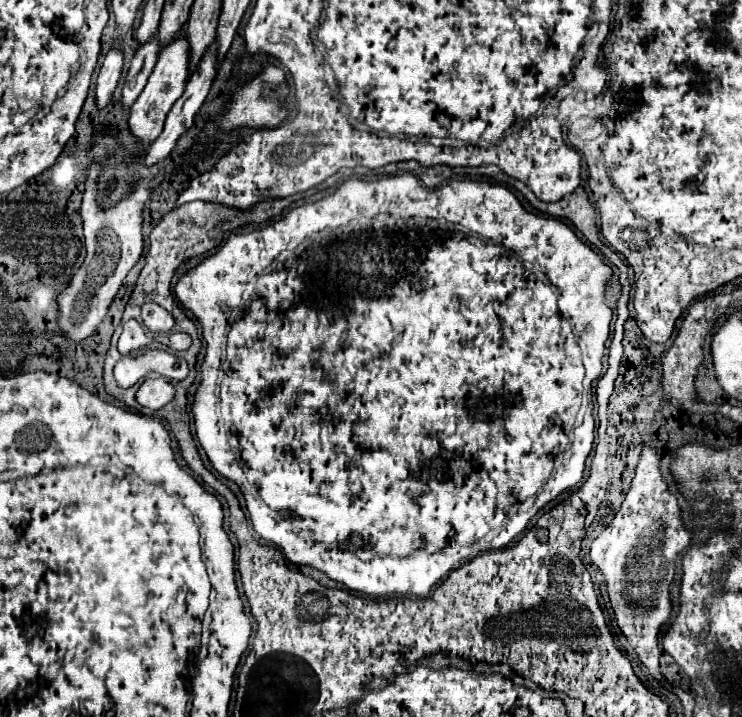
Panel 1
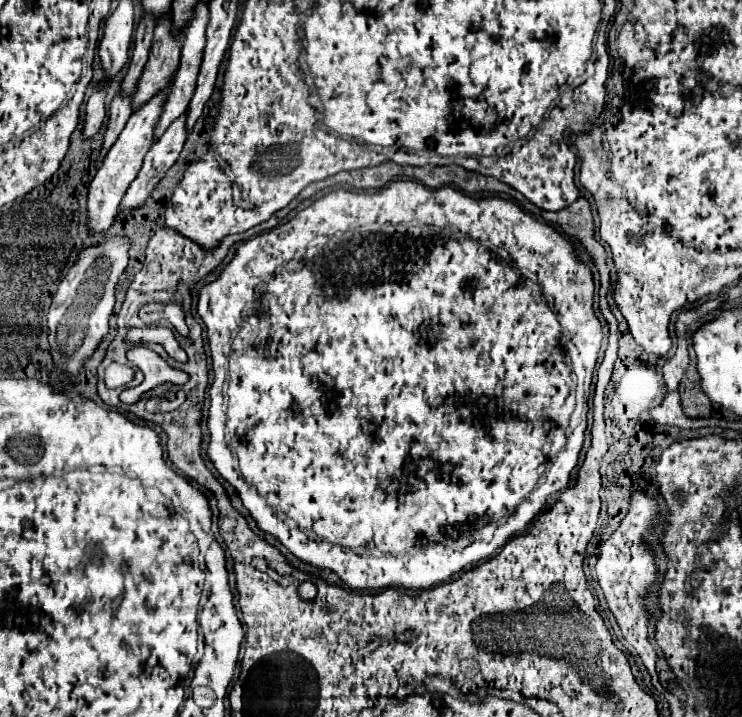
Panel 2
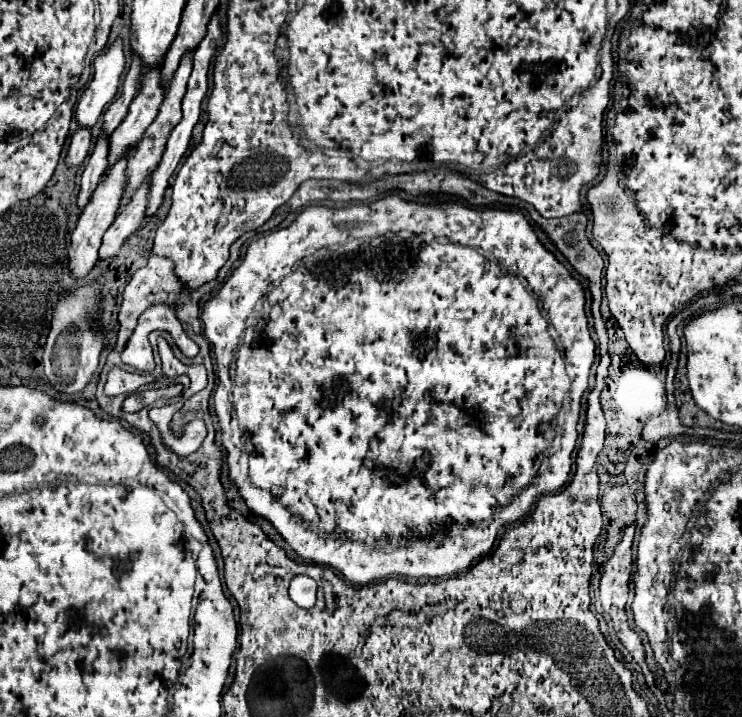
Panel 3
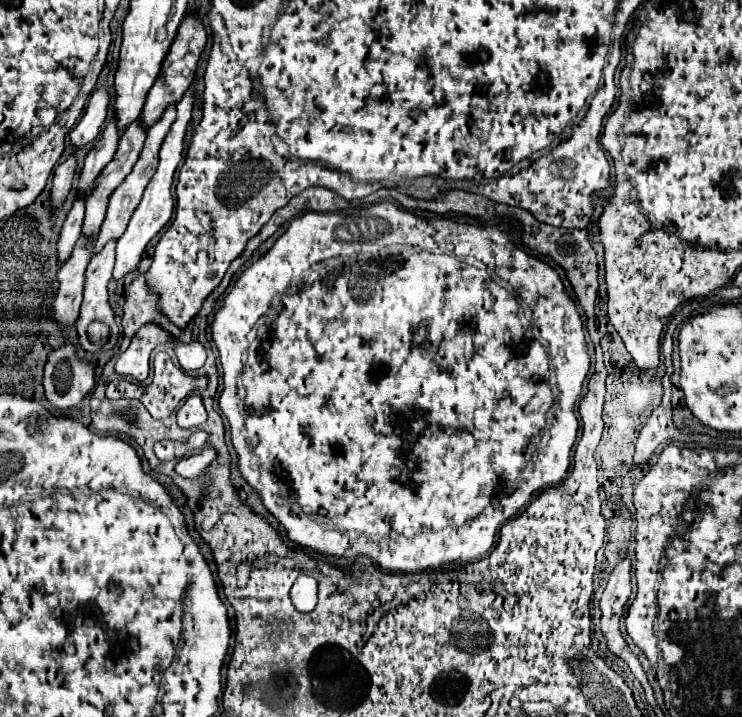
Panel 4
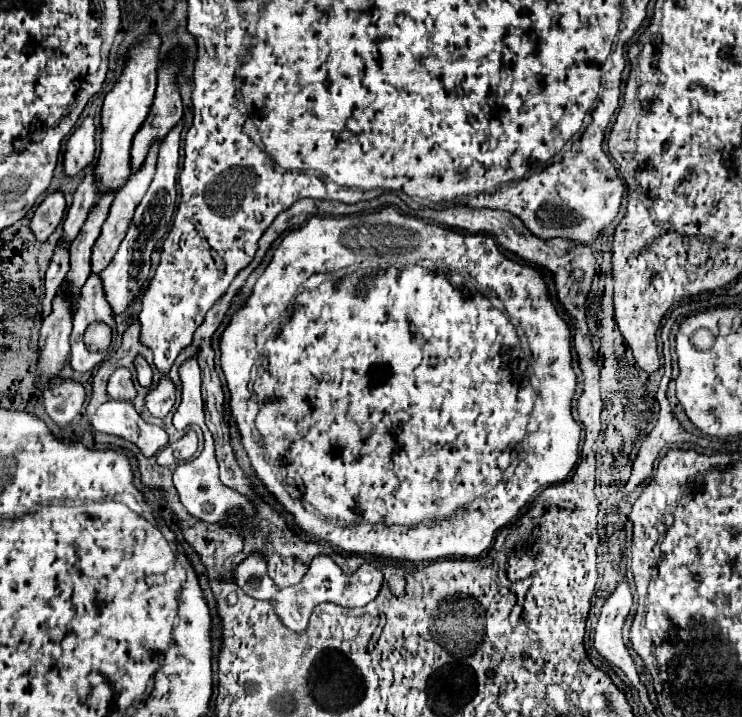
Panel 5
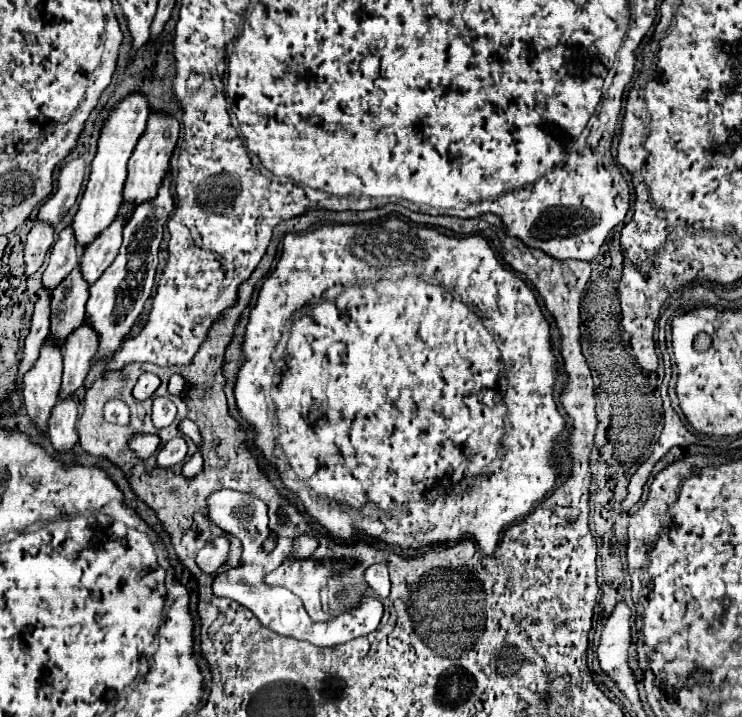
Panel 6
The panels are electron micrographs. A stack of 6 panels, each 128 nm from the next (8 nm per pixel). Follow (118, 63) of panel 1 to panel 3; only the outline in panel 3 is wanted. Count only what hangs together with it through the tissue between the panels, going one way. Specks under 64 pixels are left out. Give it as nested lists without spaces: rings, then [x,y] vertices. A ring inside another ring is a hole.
[[[84,128],[84,132],[78,130],[72,136],[72,142],[70,142],[70,148],[66,154],[66,166],[68,168],[80,166],[88,154],[88,150],[90,150],[90,128]]]

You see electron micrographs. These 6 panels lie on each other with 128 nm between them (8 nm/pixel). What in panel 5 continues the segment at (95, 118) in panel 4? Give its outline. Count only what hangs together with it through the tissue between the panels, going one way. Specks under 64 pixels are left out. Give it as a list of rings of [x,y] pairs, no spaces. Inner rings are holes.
[[[88,116],[66,144],[66,152],[64,152],[64,174],[66,176],[72,178],[80,174],[88,164],[92,164],[94,150],[96,150],[94,136],[96,136],[94,118]]]

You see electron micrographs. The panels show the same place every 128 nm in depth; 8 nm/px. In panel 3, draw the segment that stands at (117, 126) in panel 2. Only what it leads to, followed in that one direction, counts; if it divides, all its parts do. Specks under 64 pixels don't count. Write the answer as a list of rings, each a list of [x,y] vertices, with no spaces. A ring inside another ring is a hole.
[[[98,140],[92,150],[92,156],[86,164],[86,170],[82,174],[82,180],[80,180],[80,192],[78,192],[78,210],[80,212],[90,202],[92,192],[96,190],[106,166],[108,166],[108,140]]]

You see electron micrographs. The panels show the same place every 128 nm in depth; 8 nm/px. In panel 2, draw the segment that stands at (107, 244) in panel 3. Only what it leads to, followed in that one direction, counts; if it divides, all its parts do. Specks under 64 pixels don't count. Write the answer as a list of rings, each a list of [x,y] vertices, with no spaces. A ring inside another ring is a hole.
[[[186,114],[180,120],[172,122],[168,132],[164,132],[164,136],[148,150],[142,170],[138,172],[136,180],[130,184],[118,210],[140,208],[148,200],[152,190],[158,186],[158,182],[164,178],[168,168],[178,160],[184,140],[188,136],[188,132],[184,128],[184,120],[186,120]]]

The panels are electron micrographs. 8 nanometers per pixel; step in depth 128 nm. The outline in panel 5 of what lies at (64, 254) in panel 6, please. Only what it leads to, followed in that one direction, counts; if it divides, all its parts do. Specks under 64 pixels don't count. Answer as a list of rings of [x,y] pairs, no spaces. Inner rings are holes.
[[[90,168],[88,174],[82,178],[82,184],[80,184],[78,192],[74,194],[72,206],[66,212],[66,218],[64,218],[64,224],[62,224],[64,232],[62,232],[60,242],[72,244],[76,240],[80,228],[84,226],[84,222],[88,218],[90,208],[94,206],[94,200],[96,200],[96,196],[92,196],[92,168]]]

